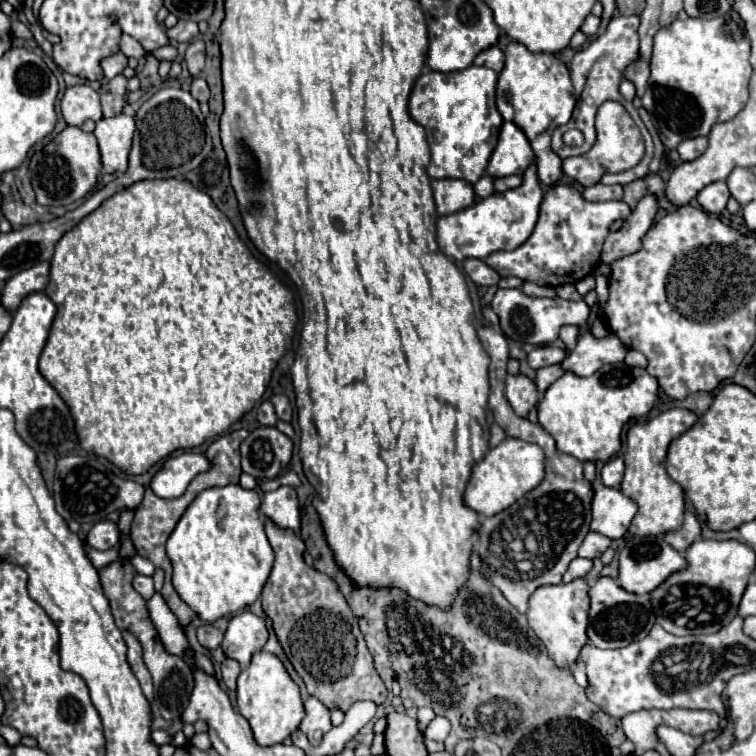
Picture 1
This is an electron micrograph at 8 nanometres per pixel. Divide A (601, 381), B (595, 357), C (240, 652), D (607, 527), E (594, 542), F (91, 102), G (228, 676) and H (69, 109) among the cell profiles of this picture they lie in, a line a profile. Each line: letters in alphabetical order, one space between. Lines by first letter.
A
B
C
D
E
F H
G

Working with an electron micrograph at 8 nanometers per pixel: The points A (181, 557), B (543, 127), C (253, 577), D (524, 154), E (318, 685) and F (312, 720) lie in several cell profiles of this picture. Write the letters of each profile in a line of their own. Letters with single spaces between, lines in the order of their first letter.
A C
B
D
E
F

